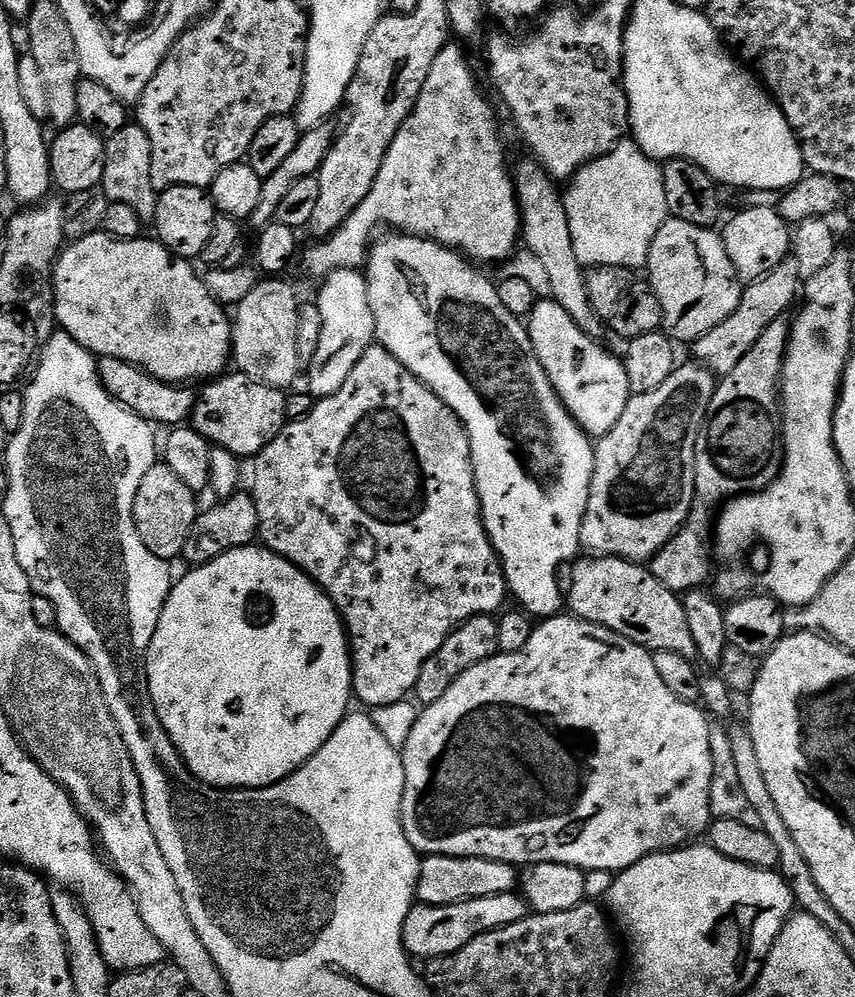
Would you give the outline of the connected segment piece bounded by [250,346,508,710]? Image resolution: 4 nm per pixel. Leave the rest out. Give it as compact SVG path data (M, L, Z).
M373 346L366 350L366 354L362 354L358 366L354 366L350 378L346 378L346 386L342 386L342 390L338 390L338 394L330 394L317 399L315 403L316 405L309 410L308 416L302 417L301 420L296 420L296 418L289 419L284 429L278 434L278 438L274 438L274 442L267 444L254 457L256 469L252 472L253 480L252 485L250 485L250 491L254 502L258 506L258 522L260 523L258 536L262 541L263 547L269 548L272 552L277 552L279 556L286 557L294 566L301 568L315 584L320 585L324 589L324 593L336 604L348 634L348 646L352 658L352 691L355 699L357 701L361 700L365 704L365 706L363 705L365 709L373 710L390 706L392 703L407 701L410 694L415 693L418 674L422 674L422 666L426 666L426 658L430 658L430 654L434 654L434 650L438 650L438 646L442 646L442 642L446 642L446 638L452 633L454 628L475 616L499 613L505 607L503 604L504 596L506 597L508 592L508 581L504 578L504 565L501 563L499 556L497 556L495 549L492 548L492 540L488 536L487 529L484 528L484 517L481 515L480 508L480 495L476 493L476 475L472 469L472 446L468 441L468 431L464 429L463 422L456 417L454 410L442 398L438 398L436 392L424 385L402 362L398 362L398 358L394 358L394 354L390 354L385 348Z

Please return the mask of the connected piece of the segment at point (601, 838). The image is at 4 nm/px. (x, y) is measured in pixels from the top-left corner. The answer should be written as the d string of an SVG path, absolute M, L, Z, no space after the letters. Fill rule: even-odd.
M557 614L541 619L533 627L530 642L526 642L526 646L522 650L500 652L491 656L486 662L478 662L478 666L470 666L470 670L466 670L466 674L462 674L462 678L458 678L458 682L454 682L454 686L450 686L450 690L446 690L446 694L442 694L442 698L438 698L438 702L427 705L419 713L413 729L410 730L409 737L406 738L406 742L402 747L404 769L406 770L406 786L404 787L400 819L404 821L406 838L416 847L416 851L424 856L473 856L474 858L497 860L498 862L506 862L517 866L523 866L523 864L528 864L527 866L572 864L585 873L606 870L615 874L623 872L625 868L634 866L642 858L651 856L654 852L666 852L685 847L689 842L695 841L692 840L695 836L703 837L714 819L712 807L710 806L710 788L712 786L712 747L710 746L710 738L712 737L712 728L710 723L708 724L709 717L706 715L705 709L696 707L700 706L697 706L693 701L679 700L677 698L674 690L670 690L670 686L666 686L666 682L662 682L662 677L658 675L658 669L655 668L652 661L652 652L640 644L635 644L630 638L626 638L609 628L603 628L597 624L581 620L579 616L571 614Z

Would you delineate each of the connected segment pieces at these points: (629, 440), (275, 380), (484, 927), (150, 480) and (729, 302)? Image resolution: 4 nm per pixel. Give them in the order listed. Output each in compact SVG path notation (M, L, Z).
M699 362L691 363L681 363L676 367L670 374L670 378L666 378L666 382L662 382L662 386L658 386L658 390L650 390L649 392L633 395L628 401L626 410L622 410L622 418L618 418L614 430L610 430L606 435L599 437L595 441L596 461L594 462L594 478L590 482L590 498L588 499L582 530L580 531L580 543L589 553L597 556L617 556L623 560L633 562L648 562L664 549L666 542L670 542L672 535L686 522L696 497L696 479L694 478L696 443L700 437L700 430L704 426L704 419L708 416L708 407L714 398L718 383L717 373L713 372L712 369L705 368Z
M264 278L242 298L242 302L234 308L234 327L232 329L232 356L234 364L241 372L250 378L262 382L266 386L274 386L281 390L301 379L302 364L300 368L300 300L296 292L284 281L284 278Z
M519 891L507 892L506 894L494 894L490 898L474 898L463 900L450 906L430 906L429 904L417 903L406 914L404 923L404 949L409 957L449 956L462 946L466 946L474 938L478 938L487 932L493 932L496 928L510 926L514 922L522 922L530 915L528 901Z
M157 462L146 478L142 478L142 486L138 486L138 498L134 502L134 522L150 554L169 562L175 561L175 556L183 557L198 515L196 500L197 493L192 492L190 486L186 486L186 482L182 482L182 478L178 478L178 474L174 474L166 463Z
M665 220L658 234L654 234L647 272L647 283L651 284L654 294L658 294L658 302L662 302L663 331L681 345L691 345L710 334L714 326L726 322L726 318L738 310L742 281L730 262L730 254L726 254L719 231L681 220Z

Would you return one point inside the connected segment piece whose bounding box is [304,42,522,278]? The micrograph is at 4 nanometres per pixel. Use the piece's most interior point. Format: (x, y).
(445, 177)

